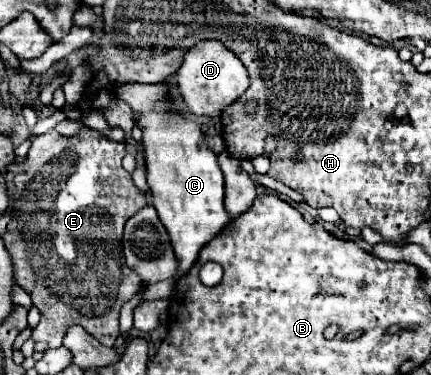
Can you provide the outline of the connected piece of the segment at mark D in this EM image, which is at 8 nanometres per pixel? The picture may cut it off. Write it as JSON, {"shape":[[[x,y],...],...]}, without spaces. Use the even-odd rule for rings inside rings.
{"shape":[[[204,39],[184,55],[182,67],[176,71],[176,83],[190,113],[218,117],[226,105],[234,103],[248,89],[250,79],[244,63],[230,49],[216,39]]]}

